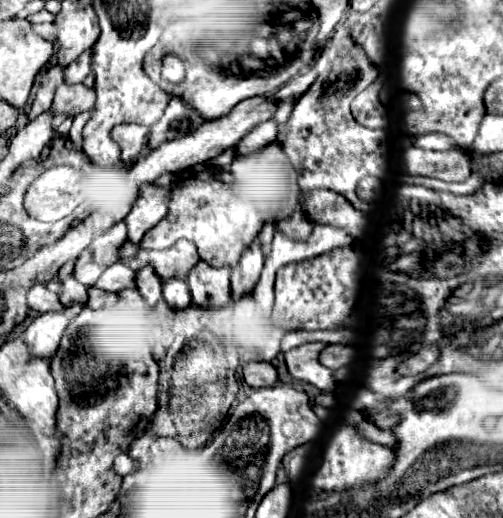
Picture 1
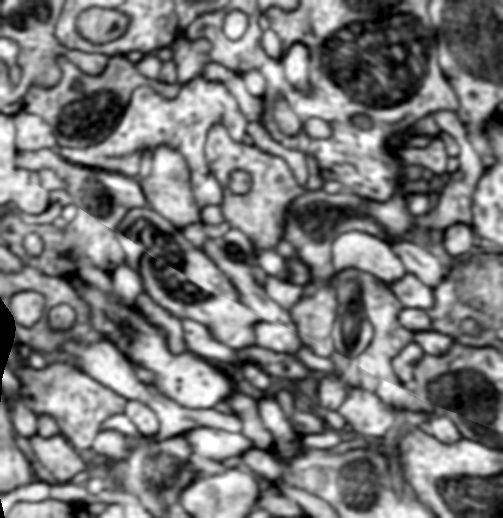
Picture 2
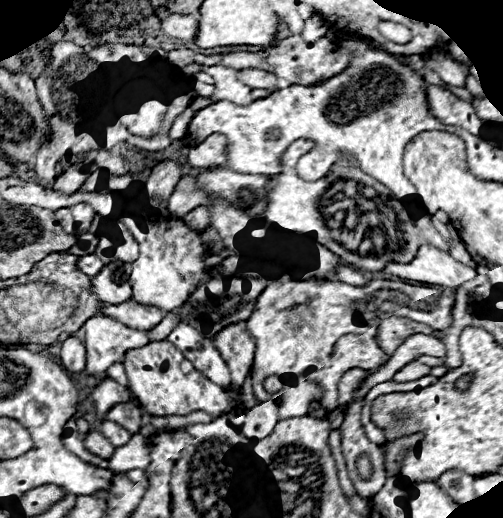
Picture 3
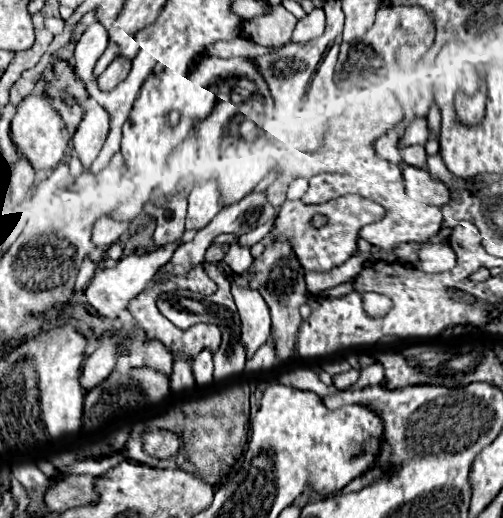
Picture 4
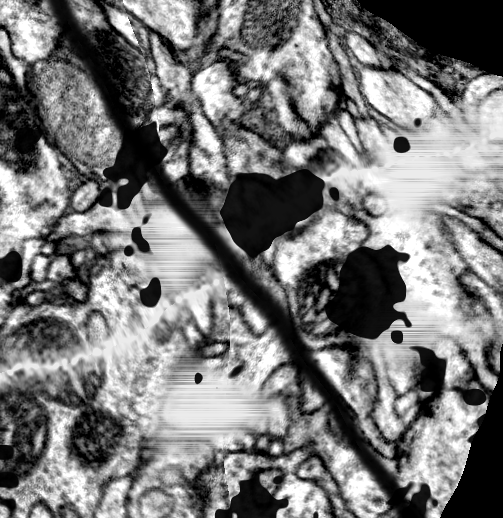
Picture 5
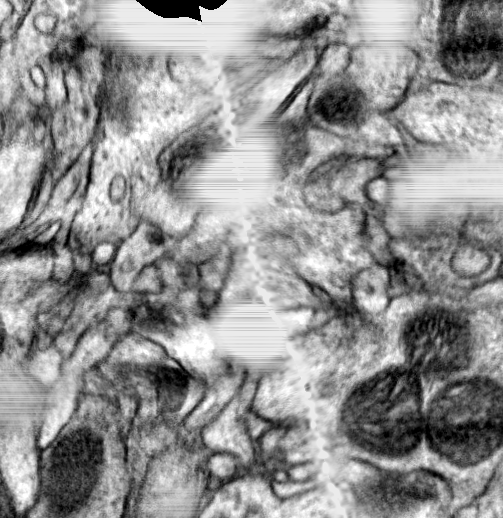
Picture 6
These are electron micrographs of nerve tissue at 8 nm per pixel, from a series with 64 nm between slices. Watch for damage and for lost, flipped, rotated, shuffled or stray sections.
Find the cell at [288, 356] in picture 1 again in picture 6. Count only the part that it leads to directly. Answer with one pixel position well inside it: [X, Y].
[269, 442]

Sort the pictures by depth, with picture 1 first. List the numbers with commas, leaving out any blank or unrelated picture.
1, 3, 6, 5, 4, 2

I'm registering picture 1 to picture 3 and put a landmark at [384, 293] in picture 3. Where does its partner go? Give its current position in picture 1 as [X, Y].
[331, 64]

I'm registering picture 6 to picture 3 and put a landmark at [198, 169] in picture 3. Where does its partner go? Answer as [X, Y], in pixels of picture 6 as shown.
[112, 260]

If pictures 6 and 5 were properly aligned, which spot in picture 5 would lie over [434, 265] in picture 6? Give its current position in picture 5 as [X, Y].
[167, 475]

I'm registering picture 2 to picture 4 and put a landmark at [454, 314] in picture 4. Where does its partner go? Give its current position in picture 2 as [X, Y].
[314, 66]

